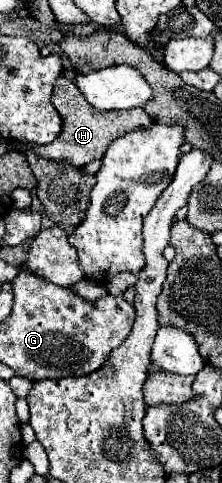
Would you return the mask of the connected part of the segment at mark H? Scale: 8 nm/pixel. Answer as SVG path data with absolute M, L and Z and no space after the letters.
M61 75L61 79L57 79L51 101L63 117L63 131L57 137L57 141L53 141L49 145L29 145L29 147L33 147L33 151L45 159L67 161L67 163L77 165L77 167L83 167L93 159L101 159L105 155L107 147L113 143L113 139L125 135L129 131L149 129L153 125L153 121L149 119L149 115L141 107L135 107L129 111L99 111L99 109L91 107L85 101L85 97L79 93L79 89L63 75Z

